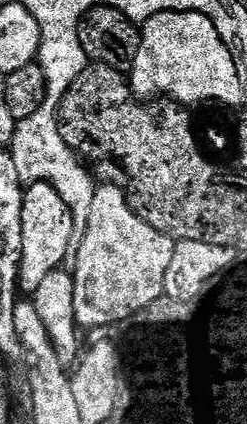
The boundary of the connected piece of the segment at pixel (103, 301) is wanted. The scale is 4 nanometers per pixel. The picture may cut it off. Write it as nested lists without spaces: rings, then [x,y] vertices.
[[[106,184],[95,186],[92,197],[92,213],[88,213],[88,229],[80,237],[73,256],[74,267],[74,322],[79,328],[110,327],[113,323],[125,324],[136,313],[148,309],[152,301],[163,298],[164,277],[168,277],[168,265],[172,261],[175,240],[165,231],[152,229],[148,221],[139,217],[126,199],[121,186]]]

